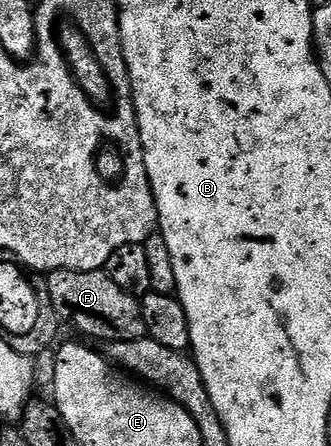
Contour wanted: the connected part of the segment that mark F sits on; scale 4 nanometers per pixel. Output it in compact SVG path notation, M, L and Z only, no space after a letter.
M53 270L47 275L47 279L50 300L54 300L57 314L65 323L73 322L85 334L85 339L97 338L101 344L107 344L138 340L147 335L141 299L126 292L126 288L120 288L104 270Z

